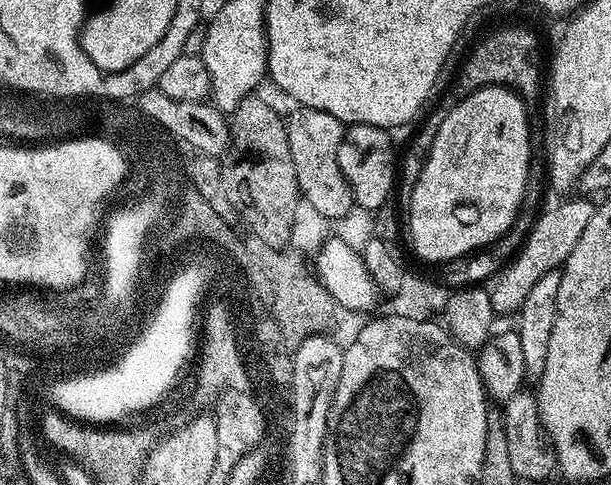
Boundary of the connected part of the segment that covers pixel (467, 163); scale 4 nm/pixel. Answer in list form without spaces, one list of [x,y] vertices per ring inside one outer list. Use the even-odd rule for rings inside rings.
[[[484,86],[481,90],[475,90],[472,94],[463,95],[459,99],[461,102],[452,111],[447,111],[444,114],[442,124],[432,141],[426,164],[418,176],[418,184],[414,184],[414,188],[406,196],[406,202],[408,202],[408,230],[406,226],[406,234],[408,232],[409,236],[412,237],[412,246],[416,249],[416,254],[422,261],[443,264],[452,258],[463,258],[479,251],[495,242],[501,234],[506,233],[517,214],[520,213],[524,195],[529,189],[528,161],[532,158],[532,134],[528,131],[528,114],[524,111],[524,102],[516,94],[519,93],[511,86]]]

